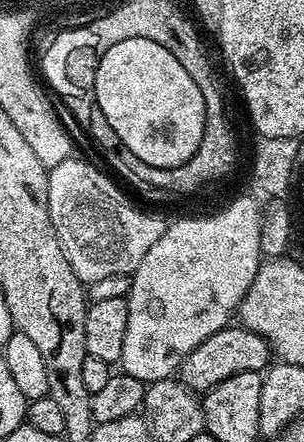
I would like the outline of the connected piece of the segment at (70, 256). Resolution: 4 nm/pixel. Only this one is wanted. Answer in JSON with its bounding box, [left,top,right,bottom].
[47,156,166,284]

